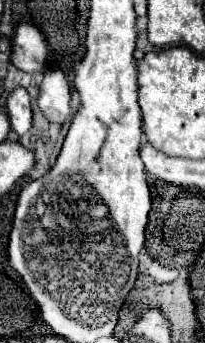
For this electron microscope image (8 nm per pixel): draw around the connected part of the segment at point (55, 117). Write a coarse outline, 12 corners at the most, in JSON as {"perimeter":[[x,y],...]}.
{"perimeter":[[47,70],[39,108],[49,122],[71,114],[71,86],[61,70]]}

